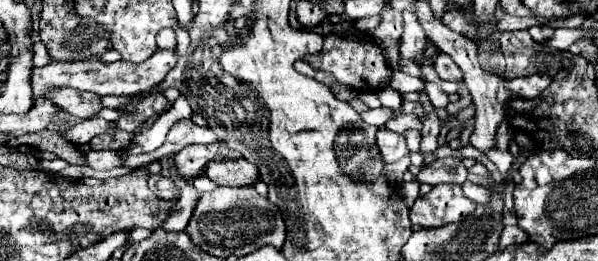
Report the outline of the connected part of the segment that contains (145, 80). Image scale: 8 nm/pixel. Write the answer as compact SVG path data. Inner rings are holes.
M157 50L149 60L141 64L133 62L111 62L103 64L97 58L89 58L85 62L49 62L43 68L35 68L31 74L31 86L33 86L33 96L41 96L49 88L63 88L71 86L75 90L87 90L93 94L101 96L129 96L129 94L141 94L147 90L153 90L159 86L161 80L165 80L167 72L177 64L177 50Z

